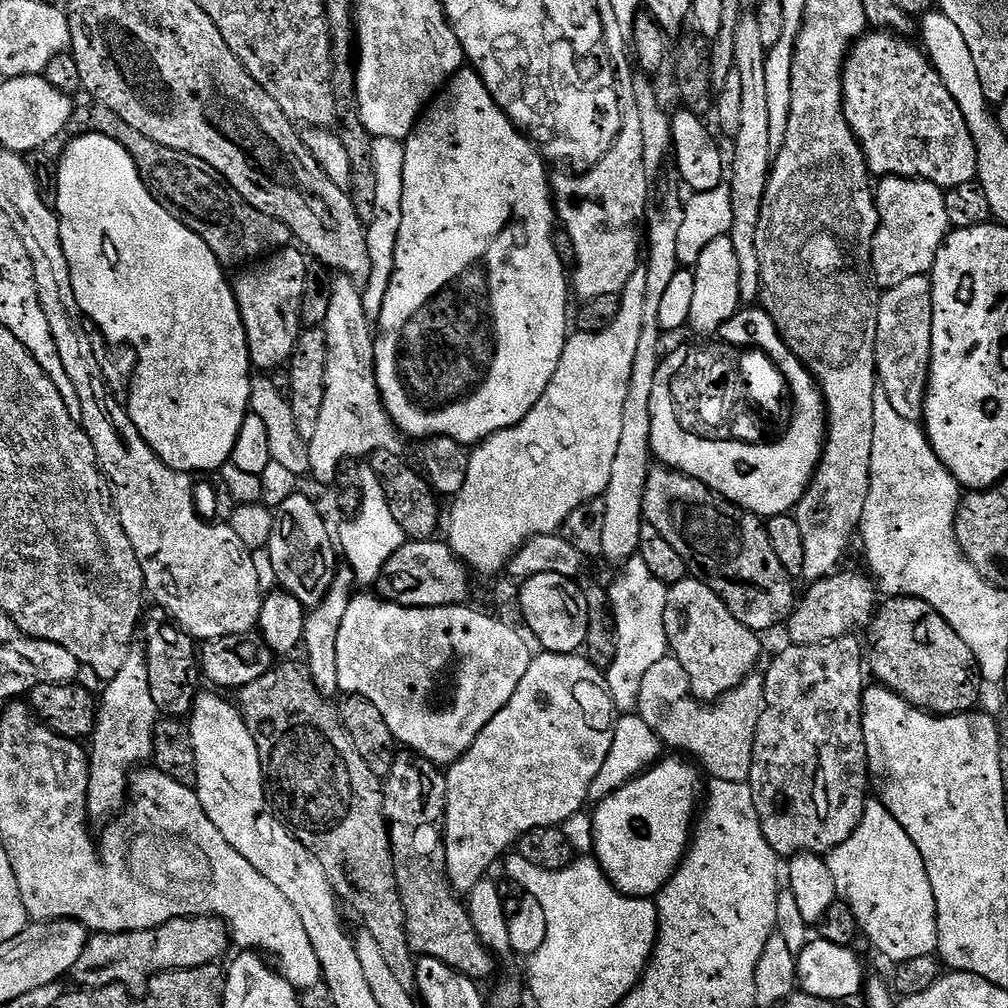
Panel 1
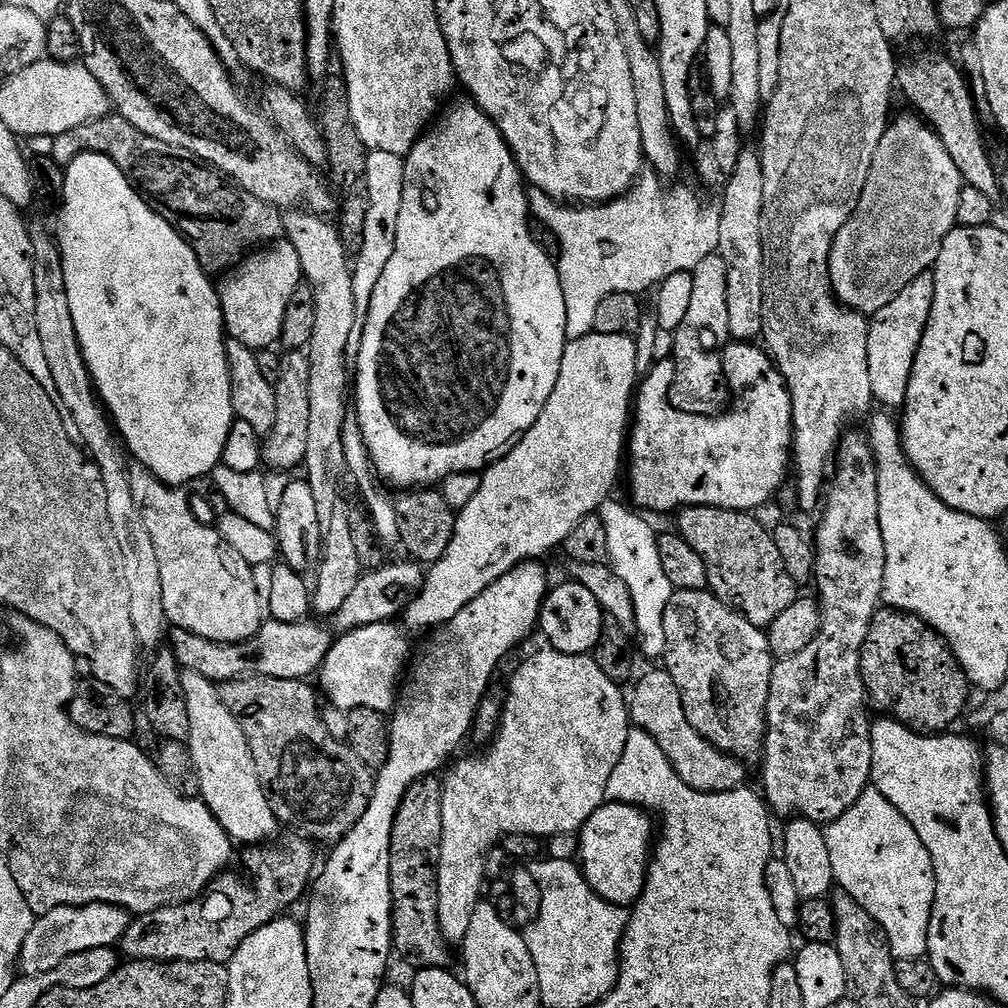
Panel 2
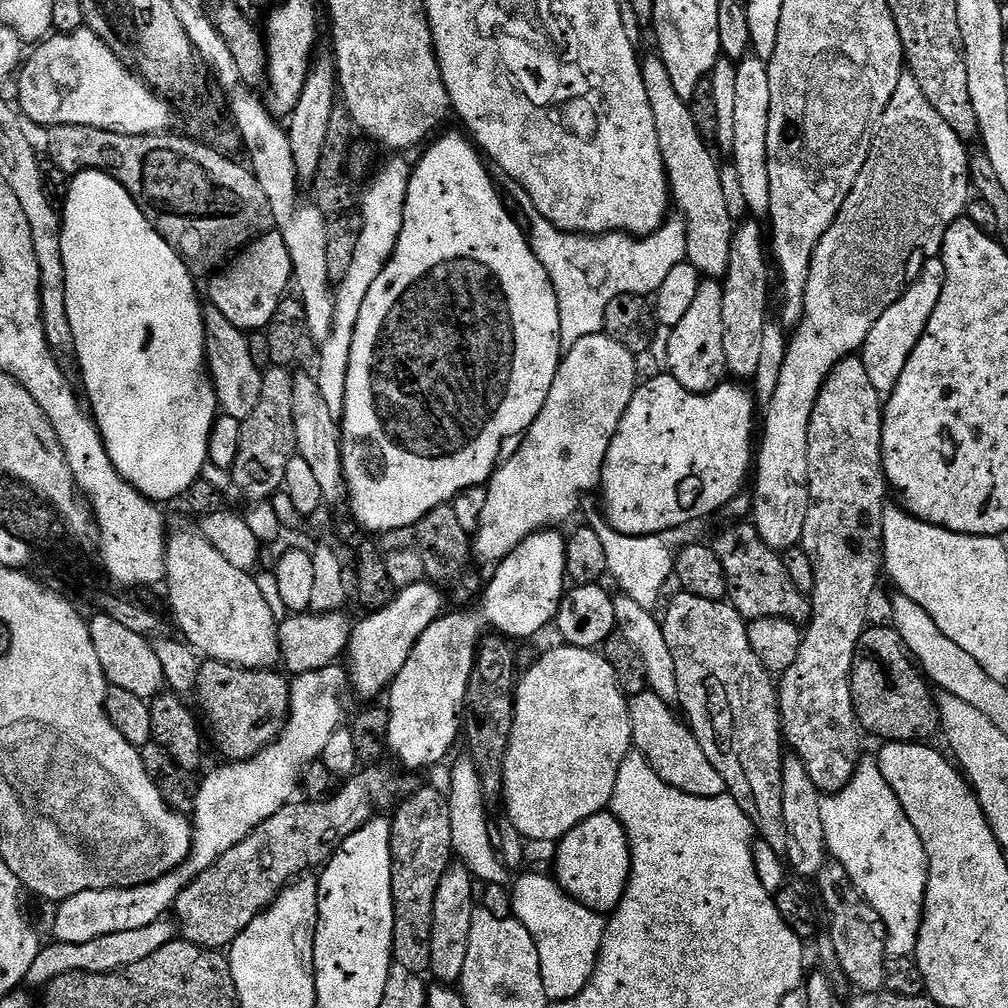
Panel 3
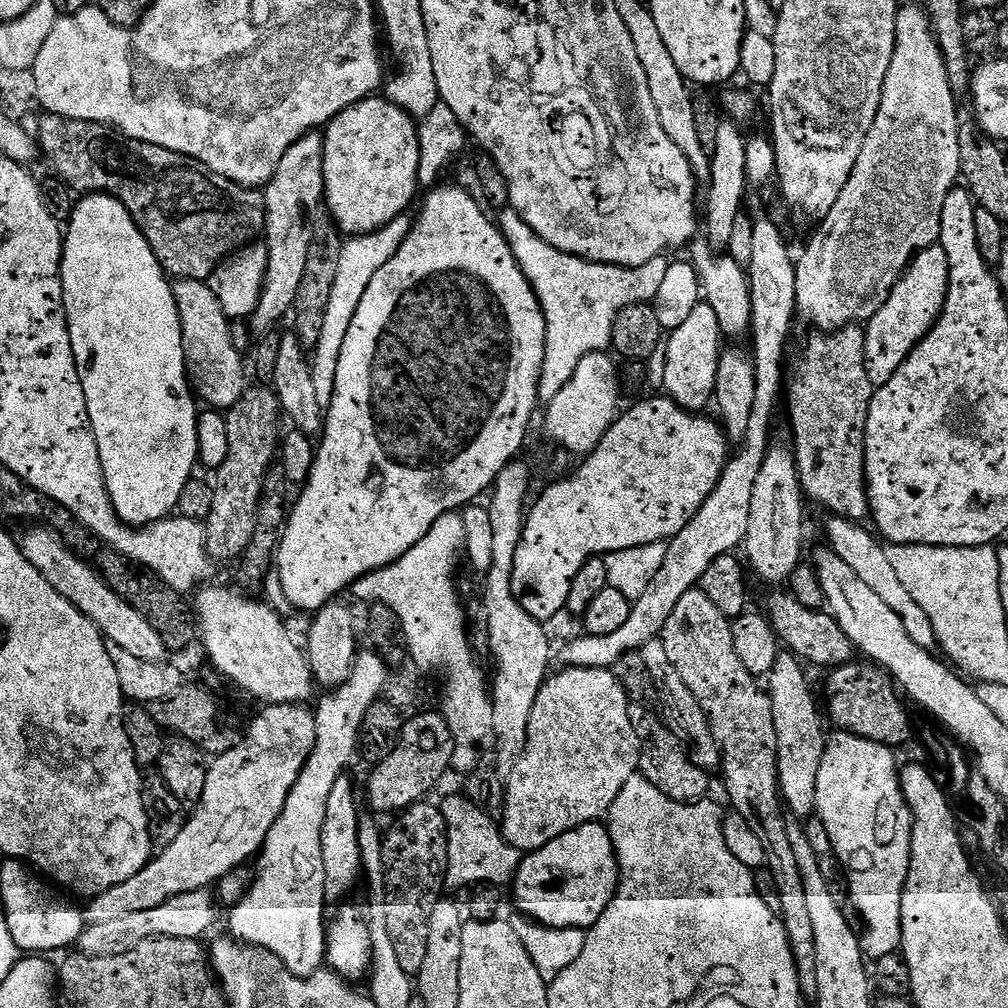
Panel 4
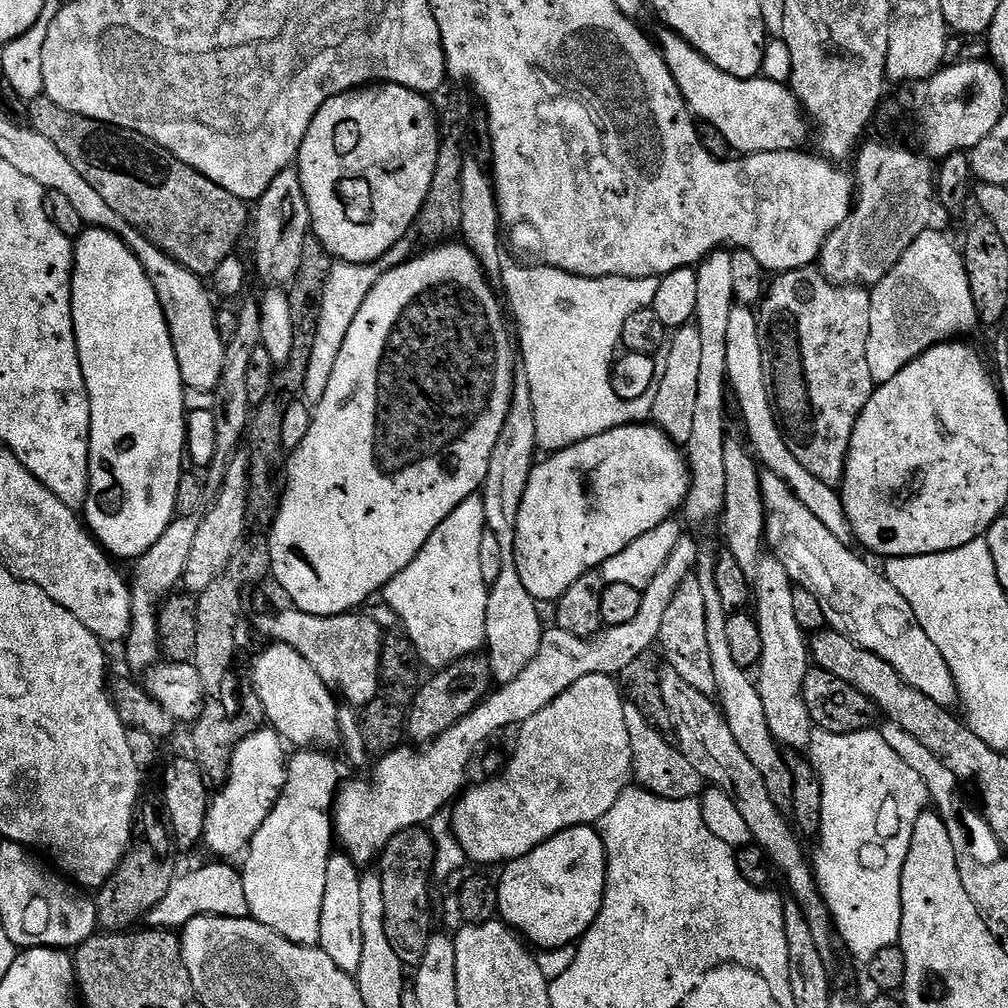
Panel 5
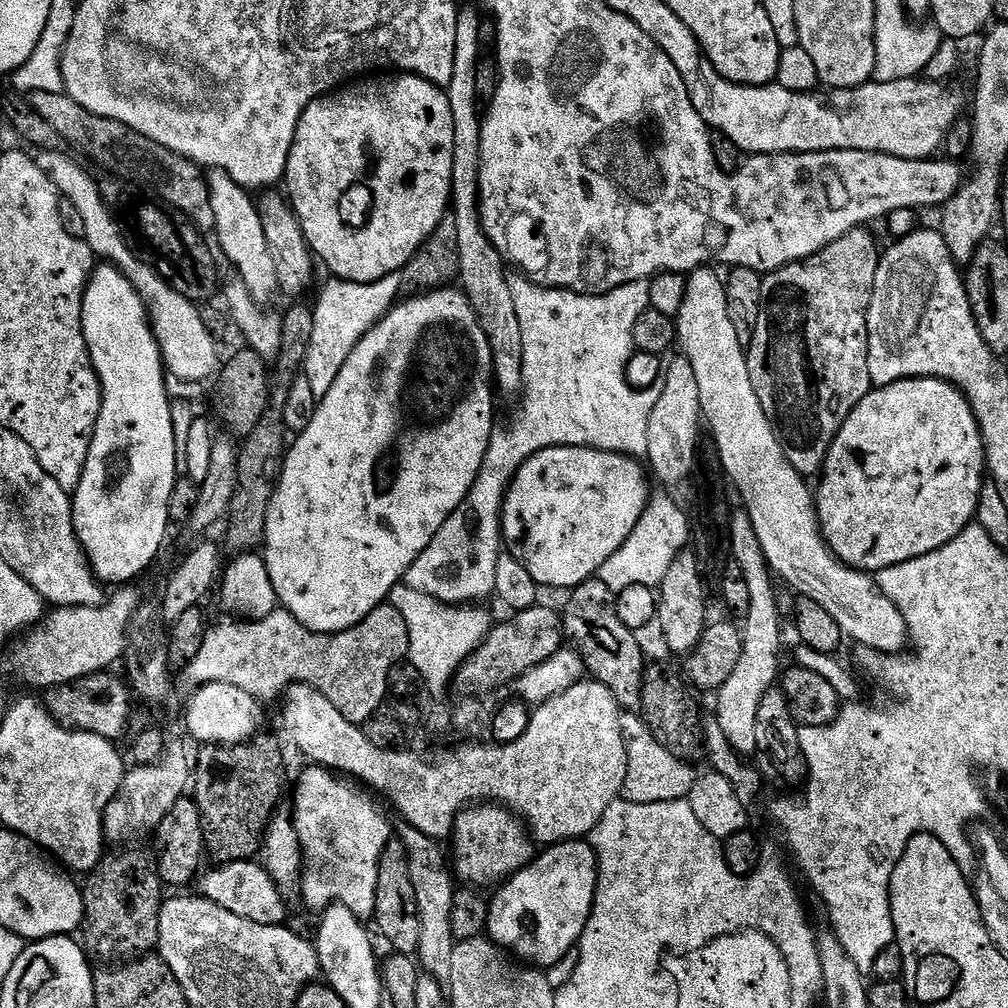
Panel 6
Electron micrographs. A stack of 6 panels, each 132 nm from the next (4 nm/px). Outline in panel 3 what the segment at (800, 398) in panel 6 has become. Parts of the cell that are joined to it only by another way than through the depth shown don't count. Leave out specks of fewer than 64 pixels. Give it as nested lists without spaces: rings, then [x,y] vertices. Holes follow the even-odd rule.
[[[859,355],[848,356],[826,378],[810,418],[808,509],[800,544],[810,554],[810,562],[814,562],[814,590],[810,593],[812,618],[803,629],[804,641],[798,650],[798,658],[794,658],[790,670],[786,670],[778,680],[780,726],[787,747],[800,757],[814,786],[824,794],[844,789],[852,781],[856,766],[862,759],[862,729],[852,701],[852,663],[858,638],[869,623],[868,603],[876,592],[880,576],[882,580],[882,522],[884,509],[890,500],[882,462],[883,425],[882,393],[874,390],[874,382],[870,382],[870,374],[866,374],[863,359]]]

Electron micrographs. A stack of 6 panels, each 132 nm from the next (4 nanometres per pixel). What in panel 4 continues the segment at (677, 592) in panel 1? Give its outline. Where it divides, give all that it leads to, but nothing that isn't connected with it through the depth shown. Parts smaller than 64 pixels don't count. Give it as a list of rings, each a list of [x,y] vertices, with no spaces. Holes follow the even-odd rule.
[[[694,587],[674,606],[674,614],[666,618],[666,626],[662,633],[666,646],[666,654],[670,654],[670,662],[674,662],[674,670],[678,670],[678,678],[690,686],[690,694],[698,698],[698,706],[708,719],[710,734],[720,747],[722,773],[724,784],[728,787],[728,796],[732,799],[732,812],[737,812],[746,818],[752,830],[756,831],[765,846],[767,868],[774,874],[774,882],[778,885],[782,906],[778,910],[784,929],[790,942],[790,950],[794,954],[796,973],[800,979],[800,990],[805,997],[815,998],[818,994],[818,946],[814,944],[814,925],[810,918],[806,902],[806,886],[802,886],[802,870],[798,870],[798,858],[794,854],[794,846],[790,843],[788,833],[789,817],[786,815],[786,805],[780,794],[780,759],[778,758],[778,738],[774,730],[774,710],[767,691],[761,681],[742,666],[738,659],[738,650],[734,650],[734,634],[732,620],[706,598],[699,587]]]

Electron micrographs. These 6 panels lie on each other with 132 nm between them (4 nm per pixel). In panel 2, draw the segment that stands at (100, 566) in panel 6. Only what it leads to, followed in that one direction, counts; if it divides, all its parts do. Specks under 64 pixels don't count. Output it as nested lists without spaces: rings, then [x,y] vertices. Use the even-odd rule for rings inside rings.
[[[82,154],[78,158],[74,158],[74,162],[67,165],[64,172],[64,191],[62,193],[62,201],[64,205],[60,208],[60,236],[58,232],[58,243],[60,246],[60,257],[62,258],[62,270],[66,274],[66,294],[70,298],[70,314],[74,314],[74,330],[78,330],[78,342],[80,349],[84,355],[84,361],[88,367],[88,373],[92,375],[92,383],[99,399],[102,401],[103,407],[106,409],[107,415],[110,417],[111,423],[114,425],[115,431],[118,433],[119,439],[125,440],[128,443],[128,448],[132,451],[132,460],[135,463],[142,465],[143,468],[148,468],[163,482],[173,486],[188,486],[191,480],[200,480],[211,477],[216,466],[224,459],[224,447],[226,446],[226,438],[230,434],[230,426],[234,419],[232,415],[232,379],[230,378],[230,366],[228,365],[228,340],[224,330],[224,315],[220,309],[220,293],[217,285],[210,281],[209,273],[205,272],[204,267],[198,262],[196,251],[193,250],[191,244],[170,226],[170,222],[166,222],[161,216],[149,206],[149,204],[140,197],[140,193],[133,188],[132,183],[128,181],[124,171],[118,166],[114,166],[114,162],[110,158],[106,158],[102,154]]]

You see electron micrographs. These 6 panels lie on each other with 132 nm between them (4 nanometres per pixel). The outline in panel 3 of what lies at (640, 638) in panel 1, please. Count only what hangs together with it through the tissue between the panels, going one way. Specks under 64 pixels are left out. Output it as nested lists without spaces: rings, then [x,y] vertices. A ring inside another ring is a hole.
[[[597,514],[590,520],[590,526],[602,538],[602,547],[606,550],[608,563],[608,576],[616,579],[619,591],[625,596],[634,598],[641,606],[650,609],[657,607],[664,587],[674,576],[674,552],[668,549],[668,544],[663,535],[658,536],[631,536],[614,530],[603,515]]]

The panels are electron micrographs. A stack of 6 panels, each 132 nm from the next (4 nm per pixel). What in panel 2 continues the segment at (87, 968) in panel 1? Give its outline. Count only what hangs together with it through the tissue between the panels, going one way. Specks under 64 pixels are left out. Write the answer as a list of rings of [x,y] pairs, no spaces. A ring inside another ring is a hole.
[[[292,834],[289,840],[279,840],[252,846],[245,851],[248,853],[244,856],[244,868],[252,879],[252,888],[232,870],[225,871],[209,884],[203,896],[187,900],[185,904],[139,913],[120,939],[119,951],[123,955],[125,952],[129,961],[156,960],[165,964],[181,960],[226,966],[250,934],[283,917],[291,904],[300,899],[301,903],[313,883],[318,868],[313,841],[299,834]]]

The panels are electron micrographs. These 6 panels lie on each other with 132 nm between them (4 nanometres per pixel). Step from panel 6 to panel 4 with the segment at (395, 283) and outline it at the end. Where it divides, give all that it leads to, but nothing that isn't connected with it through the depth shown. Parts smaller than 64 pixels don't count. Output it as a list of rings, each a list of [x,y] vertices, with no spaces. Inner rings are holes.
[[[405,214],[386,222],[376,232],[345,239],[342,262],[338,262],[338,275],[334,277],[334,291],[330,294],[330,306],[326,306],[326,322],[322,322],[322,338],[318,338],[318,346],[310,356],[314,394],[320,407],[325,410],[332,407],[332,395],[338,378],[338,358],[342,354],[342,342],[346,342],[346,330],[350,330],[350,322],[354,322],[354,314],[358,314],[358,302],[362,302],[362,294],[366,294],[366,286],[370,286],[374,274],[378,274],[378,270],[382,270],[382,266],[386,266],[394,254],[398,254],[413,223],[413,217]]]

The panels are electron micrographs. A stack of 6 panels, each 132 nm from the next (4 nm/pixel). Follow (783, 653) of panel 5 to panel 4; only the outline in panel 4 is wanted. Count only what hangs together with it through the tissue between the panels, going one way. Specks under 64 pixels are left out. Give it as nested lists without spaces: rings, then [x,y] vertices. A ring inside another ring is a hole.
[[[769,447],[766,458],[762,462],[762,470],[758,470],[758,478],[754,478],[754,494],[750,498],[750,526],[746,530],[746,538],[742,545],[748,551],[747,563],[768,584],[780,586],[787,581],[791,572],[802,562],[800,551],[804,548],[804,504],[806,497],[800,487],[800,475],[796,469],[796,458],[791,447]],[[781,654],[778,662],[774,662],[774,670],[766,677],[766,691],[774,710],[774,730],[778,738],[780,794],[787,811],[796,818],[807,818],[817,811],[816,787],[826,747],[822,710],[816,706],[816,696],[808,685],[803,667],[805,665],[797,657]]]

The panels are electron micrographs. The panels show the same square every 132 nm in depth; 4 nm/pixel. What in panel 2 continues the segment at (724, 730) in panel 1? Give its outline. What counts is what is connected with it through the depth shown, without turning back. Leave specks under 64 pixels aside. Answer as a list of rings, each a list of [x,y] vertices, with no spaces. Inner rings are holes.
[[[668,671],[648,672],[637,682],[632,696],[630,692],[630,720],[635,727],[646,730],[646,734],[654,738],[656,747],[670,758],[674,770],[678,770],[678,778],[682,778],[686,786],[699,792],[729,792],[745,787],[747,780],[744,779],[748,776],[745,761],[727,756],[690,726],[682,706],[682,694]]]

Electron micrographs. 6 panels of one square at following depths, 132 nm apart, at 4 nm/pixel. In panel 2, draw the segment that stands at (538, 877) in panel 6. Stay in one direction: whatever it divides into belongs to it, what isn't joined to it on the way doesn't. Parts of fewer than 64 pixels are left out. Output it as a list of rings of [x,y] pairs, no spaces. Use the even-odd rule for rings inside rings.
[[[606,802],[597,812],[590,814],[578,835],[578,863],[588,887],[594,889],[606,902],[620,908],[635,905],[644,889],[650,857],[654,851],[653,817],[645,809],[636,808],[632,804]]]

